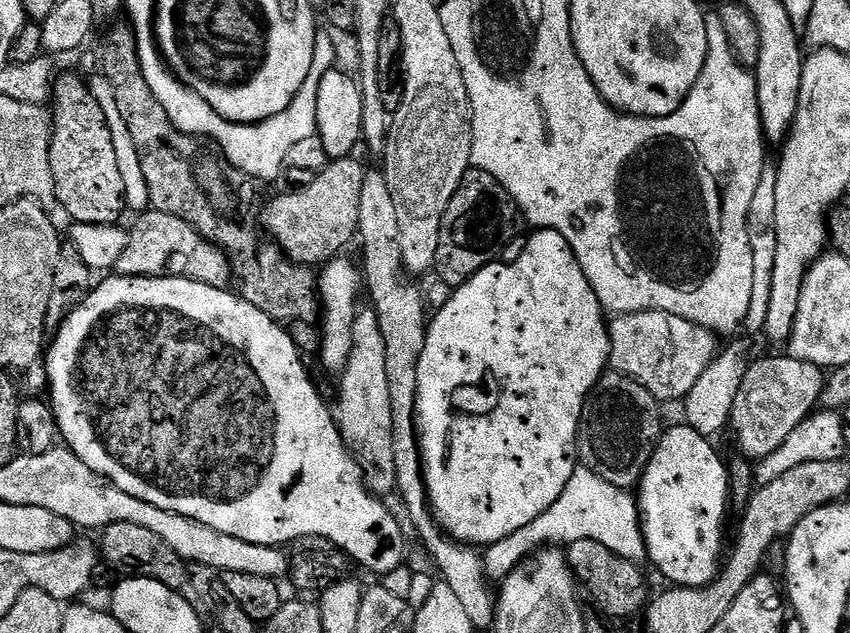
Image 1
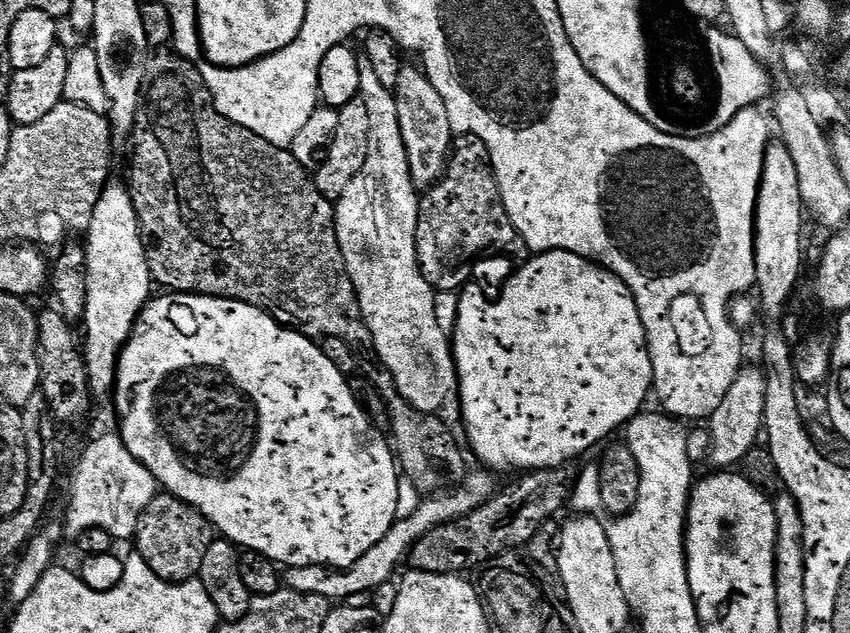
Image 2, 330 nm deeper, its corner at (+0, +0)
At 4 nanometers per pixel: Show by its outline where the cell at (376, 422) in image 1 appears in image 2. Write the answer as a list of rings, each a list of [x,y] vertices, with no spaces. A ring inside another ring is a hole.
[[[360,56],[358,74],[358,99],[366,102],[366,110],[370,110],[370,154],[366,154],[366,166],[362,166],[358,178],[354,178],[354,182],[346,186],[346,194],[335,201],[338,242],[342,258],[346,262],[346,270],[350,274],[350,282],[354,282],[362,318],[374,338],[378,358],[386,366],[386,370],[390,370],[394,386],[398,386],[398,394],[402,394],[402,398],[406,398],[406,402],[410,402],[414,410],[440,414],[451,400],[453,403],[457,399],[460,379],[456,373],[456,360],[452,357],[449,333],[438,326],[438,318],[434,315],[436,292],[430,282],[426,282],[416,257],[416,231],[421,197],[410,174],[406,142],[402,142],[402,126],[398,126],[398,106],[394,93],[386,90],[382,82],[378,82],[368,56]]]

